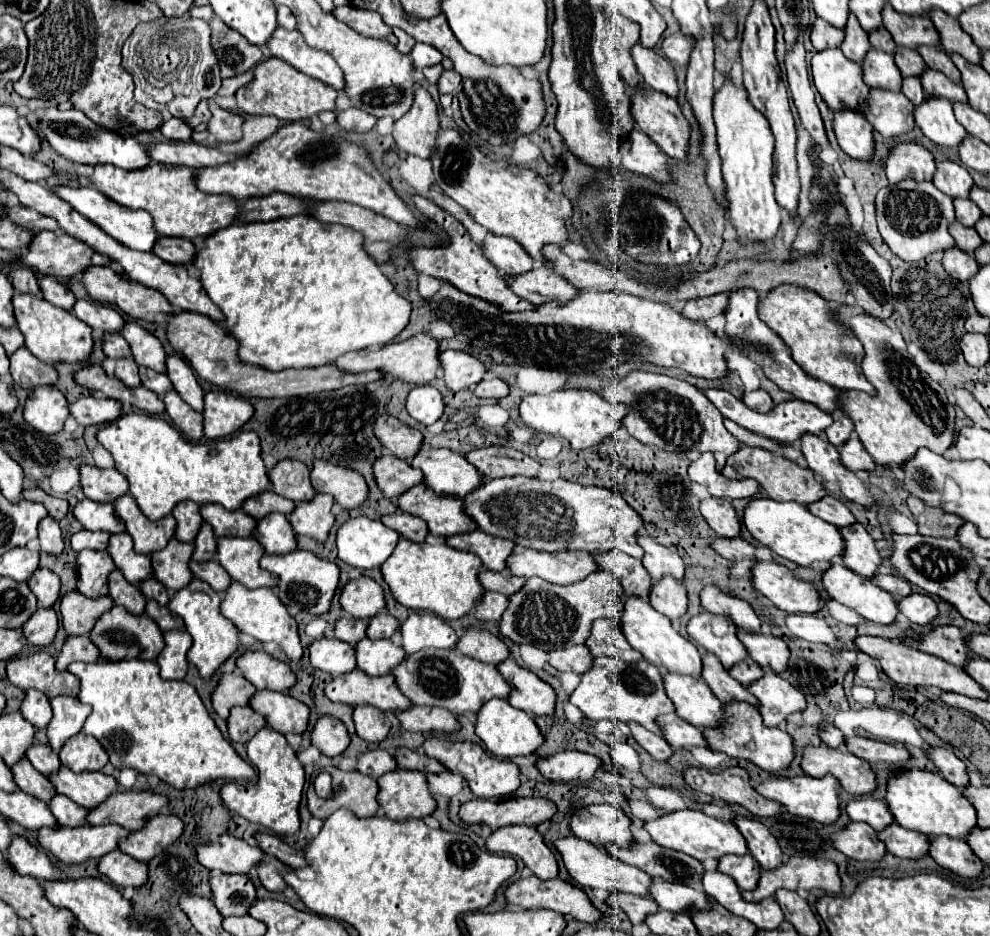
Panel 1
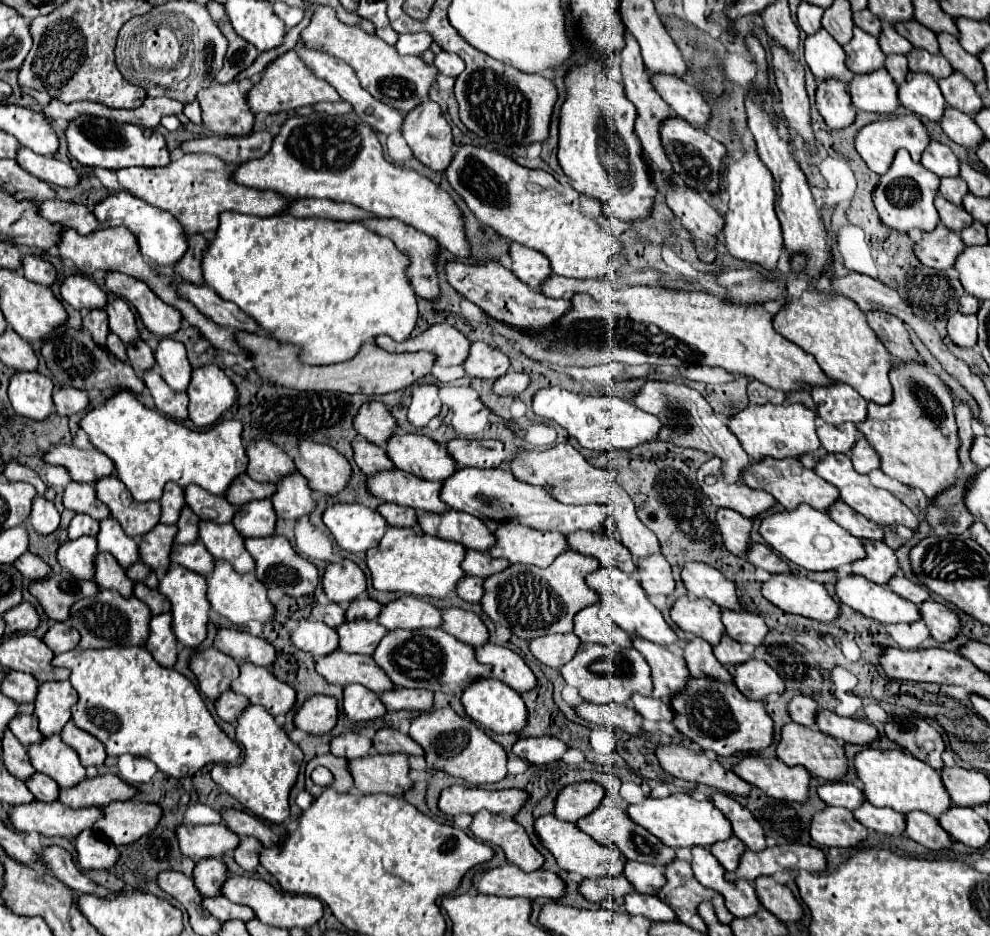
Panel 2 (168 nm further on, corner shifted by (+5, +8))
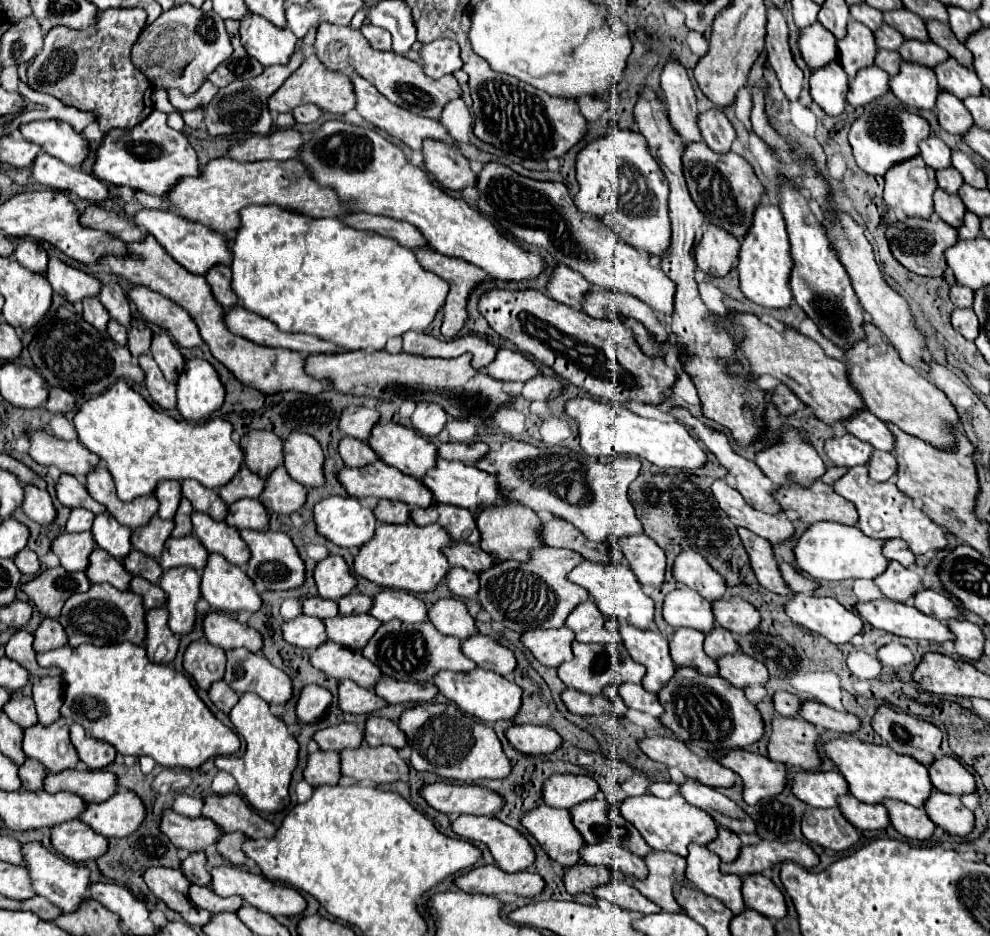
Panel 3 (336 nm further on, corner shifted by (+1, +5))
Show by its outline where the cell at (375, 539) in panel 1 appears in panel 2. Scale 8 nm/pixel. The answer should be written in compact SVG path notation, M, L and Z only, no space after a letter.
M337 503L323 513L323 523L335 537L337 545L355 555L367 553L383 539L385 519L365 505Z

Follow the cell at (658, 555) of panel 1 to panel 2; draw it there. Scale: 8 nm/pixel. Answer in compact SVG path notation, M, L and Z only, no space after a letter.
M559 443L547 451L523 451L519 449L517 459L511 463L511 471L517 479L527 481L531 485L551 485L553 495L563 503L573 505L585 505L585 503L605 503L611 509L609 521L615 529L615 539L623 543L633 557L649 557L653 553L661 553L661 543L657 535L647 529L637 513L631 497L617 485L615 477L617 473L611 469L597 469L589 465L589 461L571 445L571 443Z

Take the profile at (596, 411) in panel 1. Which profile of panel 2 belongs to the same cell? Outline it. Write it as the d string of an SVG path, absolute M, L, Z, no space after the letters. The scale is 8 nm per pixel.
M561 387L539 389L533 395L533 411L539 417L559 423L573 439L579 441L581 447L595 451L631 449L653 441L661 429L661 421L657 417L637 409L629 399L619 399L613 395L577 395Z

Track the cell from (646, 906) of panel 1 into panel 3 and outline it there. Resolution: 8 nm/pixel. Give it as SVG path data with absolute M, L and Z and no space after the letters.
M579 862L571 868L565 868L563 884L569 894L581 894L585 890L593 890L595 886L607 884L615 878L615 872L607 866L589 866L585 862Z

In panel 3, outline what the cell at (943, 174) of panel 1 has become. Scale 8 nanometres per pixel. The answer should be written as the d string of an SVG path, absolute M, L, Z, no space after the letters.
M929 136L927 140L923 140L923 144L919 144L919 148L925 164L931 166L933 170L951 166L951 148L941 138Z

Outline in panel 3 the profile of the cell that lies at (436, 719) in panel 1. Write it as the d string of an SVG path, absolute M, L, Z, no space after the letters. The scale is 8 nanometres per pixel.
M383 676L379 684L375 684L375 694L387 700L389 704L397 702L431 702L437 694L437 688L433 684L415 684L415 682L403 682L403 680L391 680Z

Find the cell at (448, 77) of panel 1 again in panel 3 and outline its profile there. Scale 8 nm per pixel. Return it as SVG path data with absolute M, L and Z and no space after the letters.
M441 38L441 40L433 40L431 44L425 44L419 56L423 62L423 72L431 78L453 74L463 66L459 58L459 44L451 38Z

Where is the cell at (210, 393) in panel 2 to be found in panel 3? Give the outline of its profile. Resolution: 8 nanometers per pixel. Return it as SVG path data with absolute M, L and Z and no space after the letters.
M203 358L185 362L177 378L177 410L185 420L199 422L215 412L225 400L225 386L215 368Z

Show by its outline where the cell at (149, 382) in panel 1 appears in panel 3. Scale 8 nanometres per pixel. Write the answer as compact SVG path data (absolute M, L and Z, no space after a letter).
M133 318L131 326L129 326L129 340L127 340L127 346L129 346L131 354L135 358L139 358L143 352L149 350L151 340L153 340L153 330L149 328L149 324Z

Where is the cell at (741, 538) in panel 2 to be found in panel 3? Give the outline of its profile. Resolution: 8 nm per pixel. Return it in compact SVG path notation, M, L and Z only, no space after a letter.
M739 528L739 536L749 552L749 558L751 558L751 568L759 580L759 584L775 594L781 594L781 596L791 596L793 592L787 588L781 572L779 572L779 562L775 560L775 554L773 554L773 548L767 540L759 538L757 534L751 534L749 530L745 528Z

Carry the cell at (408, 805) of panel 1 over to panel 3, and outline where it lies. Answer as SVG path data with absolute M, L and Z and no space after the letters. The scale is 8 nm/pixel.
M361 744L359 748L345 748L341 756L341 774L355 778L354 783L387 784L401 780L409 774L409 766L399 758L393 746L371 748Z

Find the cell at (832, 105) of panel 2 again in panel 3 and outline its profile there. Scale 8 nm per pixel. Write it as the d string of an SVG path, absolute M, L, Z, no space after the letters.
M831 62L819 70L811 72L809 92L813 100L831 116L843 112L847 100L845 94L849 90L849 80L843 68L837 62Z

